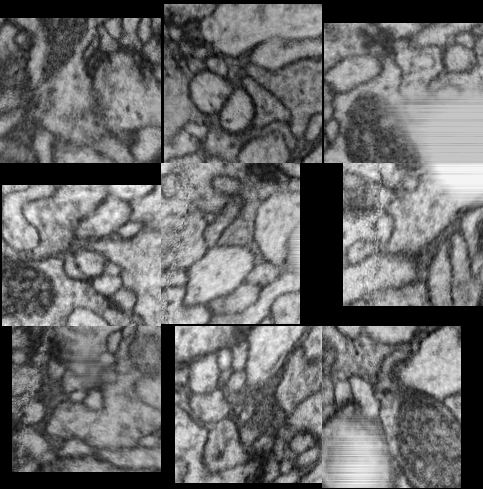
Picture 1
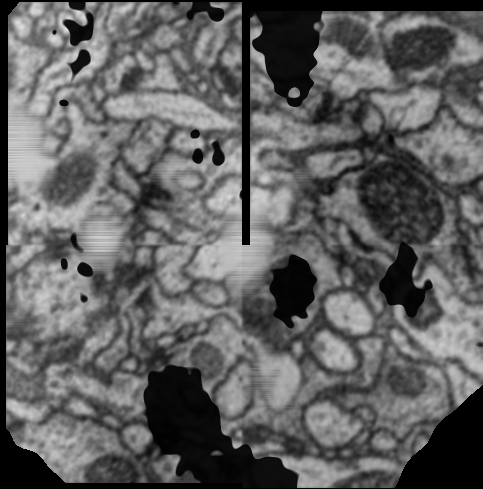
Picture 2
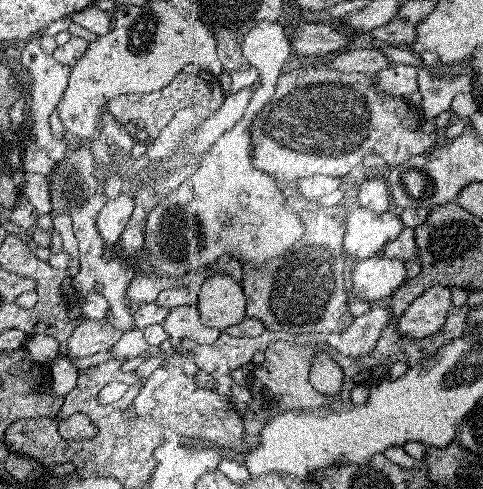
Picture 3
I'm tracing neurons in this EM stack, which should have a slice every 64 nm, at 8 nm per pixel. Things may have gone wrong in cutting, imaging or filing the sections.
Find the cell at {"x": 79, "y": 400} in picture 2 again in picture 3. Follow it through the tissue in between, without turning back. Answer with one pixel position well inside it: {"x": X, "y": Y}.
{"x": 236, "y": 472}

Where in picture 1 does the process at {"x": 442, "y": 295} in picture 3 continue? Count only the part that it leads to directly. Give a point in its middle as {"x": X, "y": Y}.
{"x": 266, "y": 158}

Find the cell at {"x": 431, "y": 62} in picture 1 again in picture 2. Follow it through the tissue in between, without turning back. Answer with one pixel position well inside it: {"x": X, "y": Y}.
{"x": 148, "y": 144}

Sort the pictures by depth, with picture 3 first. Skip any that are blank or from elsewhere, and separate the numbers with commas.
3, 2, 1

